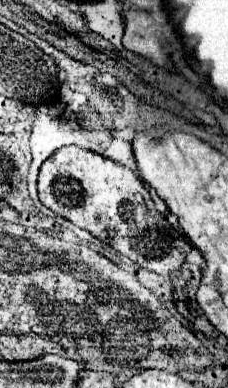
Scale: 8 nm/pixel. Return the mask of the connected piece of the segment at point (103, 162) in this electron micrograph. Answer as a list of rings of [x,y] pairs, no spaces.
[[[64,147],[42,163],[38,175],[38,197],[56,215],[86,229],[100,241],[108,243],[140,267],[158,275],[168,275],[186,259],[190,245],[170,227],[162,213],[156,211],[146,183],[122,163],[102,157],[80,147]]]

